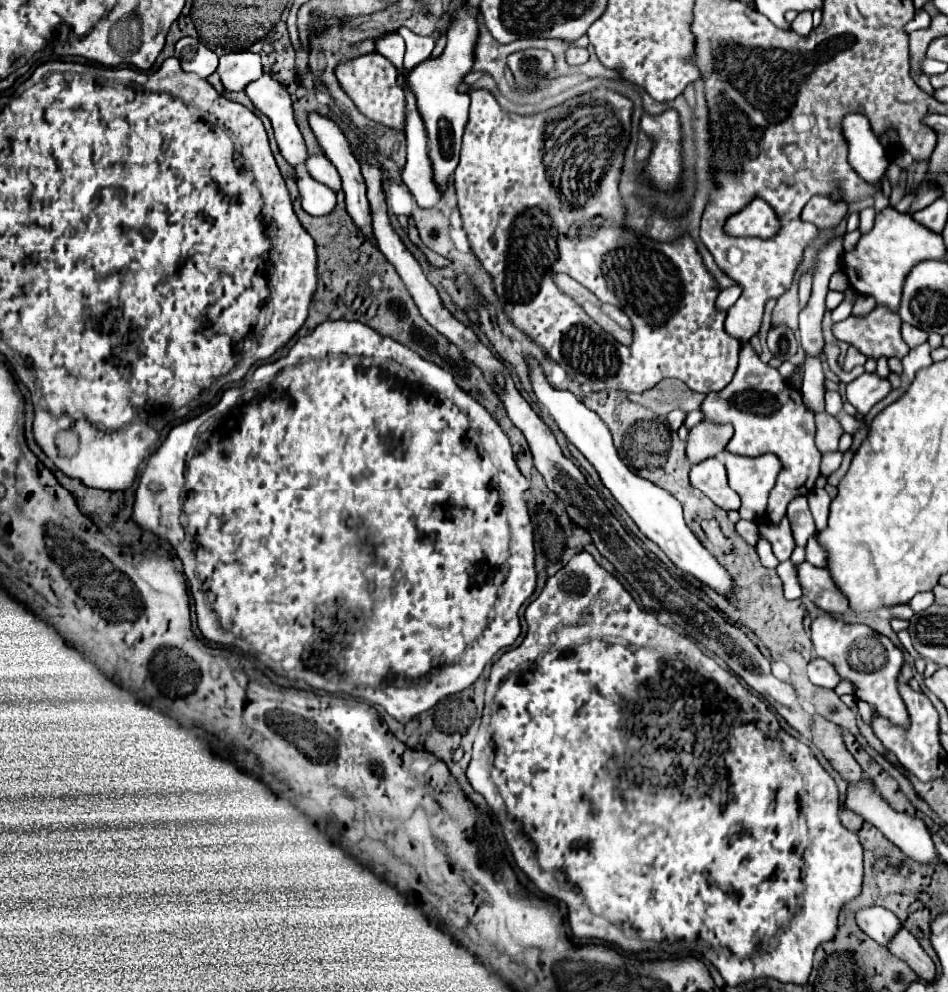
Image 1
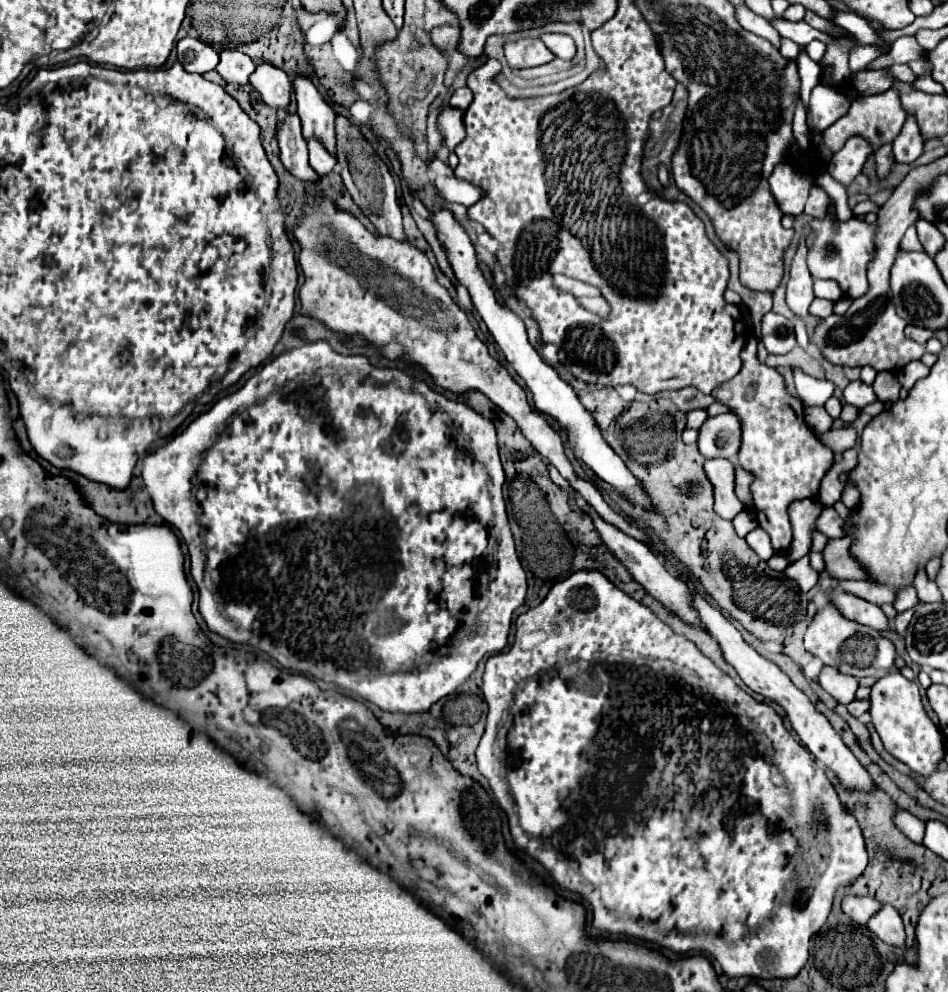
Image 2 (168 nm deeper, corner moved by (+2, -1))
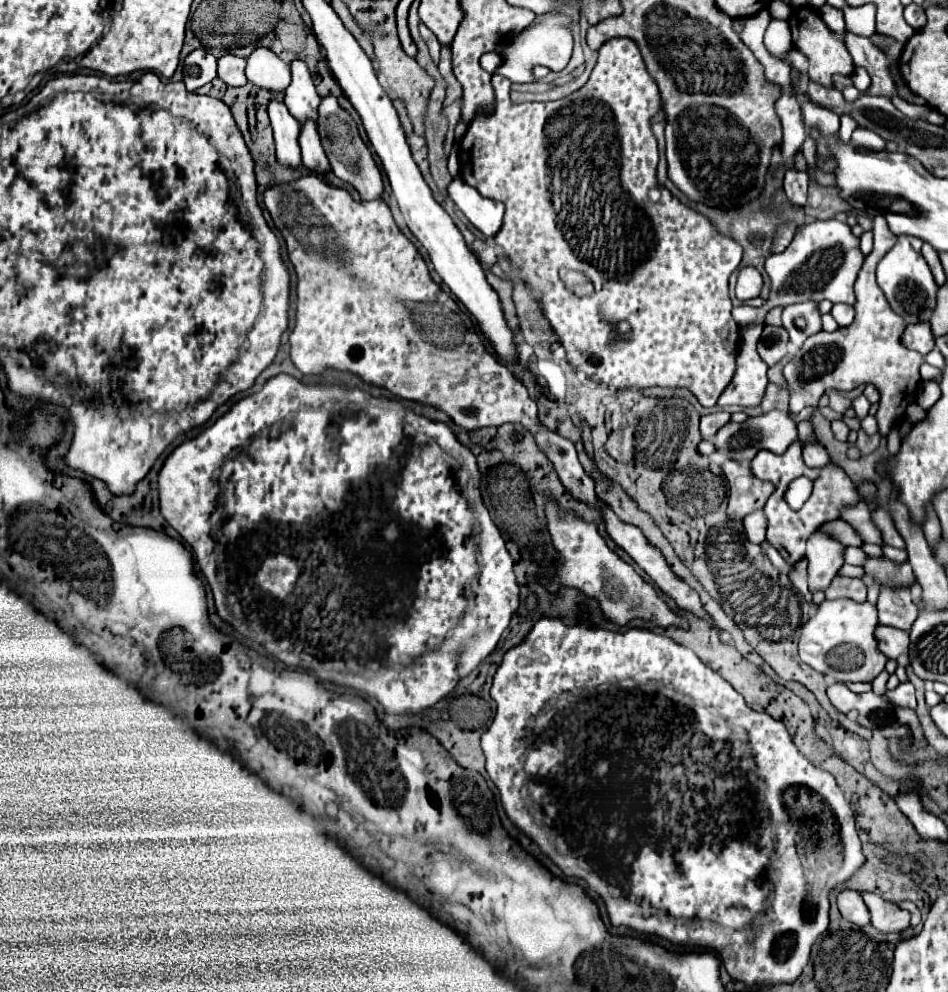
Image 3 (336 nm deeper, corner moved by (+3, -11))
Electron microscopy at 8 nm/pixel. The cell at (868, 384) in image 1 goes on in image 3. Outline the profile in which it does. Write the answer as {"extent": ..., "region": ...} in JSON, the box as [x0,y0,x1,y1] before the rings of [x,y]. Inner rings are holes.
{"extent":[852,395,870,419],"region":[[[860,395],[860,397],[856,397],[856,399],[852,401],[852,409],[856,411],[856,417],[858,417],[858,419],[864,419],[864,417],[868,415],[870,403],[868,403],[868,399],[866,399],[864,395]]]}

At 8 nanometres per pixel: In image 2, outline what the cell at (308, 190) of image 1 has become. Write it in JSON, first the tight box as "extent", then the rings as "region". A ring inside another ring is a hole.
{"extent":[277,113,319,181],"region":[[[289,113],[277,125],[279,159],[285,169],[301,181],[315,181],[319,175],[311,169],[307,161],[307,141],[301,135],[301,121],[295,113]]]}

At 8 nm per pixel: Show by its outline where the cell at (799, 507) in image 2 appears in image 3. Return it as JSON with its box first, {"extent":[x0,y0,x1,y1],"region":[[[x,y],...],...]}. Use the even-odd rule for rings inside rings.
{"extent":[818,519,862,547],"region":[[[836,519],[836,521],[826,521],[826,523],[822,523],[818,529],[824,531],[826,535],[834,537],[834,539],[836,539],[838,543],[842,543],[842,545],[854,545],[854,547],[860,547],[860,545],[862,545],[862,539],[856,535],[856,531],[854,531],[846,521],[840,521],[840,519]]]}

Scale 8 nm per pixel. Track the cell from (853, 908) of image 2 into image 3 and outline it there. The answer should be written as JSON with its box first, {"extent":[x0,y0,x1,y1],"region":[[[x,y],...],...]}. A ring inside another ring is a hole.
{"extent":[838,891,870,925],"region":[[[842,891],[838,895],[838,909],[842,913],[844,919],[848,919],[854,925],[868,925],[870,923],[870,915],[868,915],[868,907],[864,905],[864,899],[858,891]]]}

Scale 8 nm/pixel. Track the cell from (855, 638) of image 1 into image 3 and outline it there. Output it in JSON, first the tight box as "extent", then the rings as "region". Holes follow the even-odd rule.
{"extent":[798,599,886,683],"region":[[[850,599],[824,601],[818,605],[818,611],[812,619],[808,619],[802,627],[802,635],[798,641],[800,659],[812,669],[830,675],[842,683],[856,681],[872,681],[876,675],[884,671],[886,657],[880,653],[874,627],[878,625],[876,607],[870,603],[854,603]]]}

